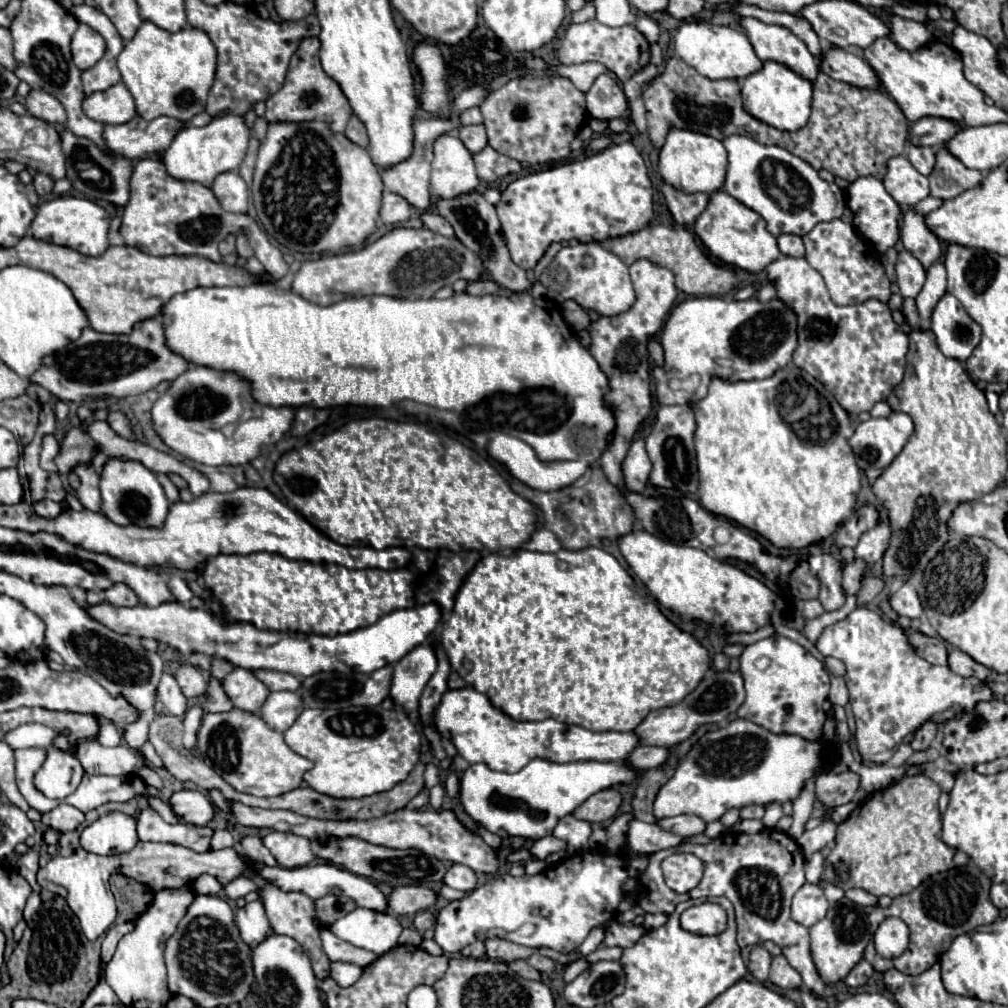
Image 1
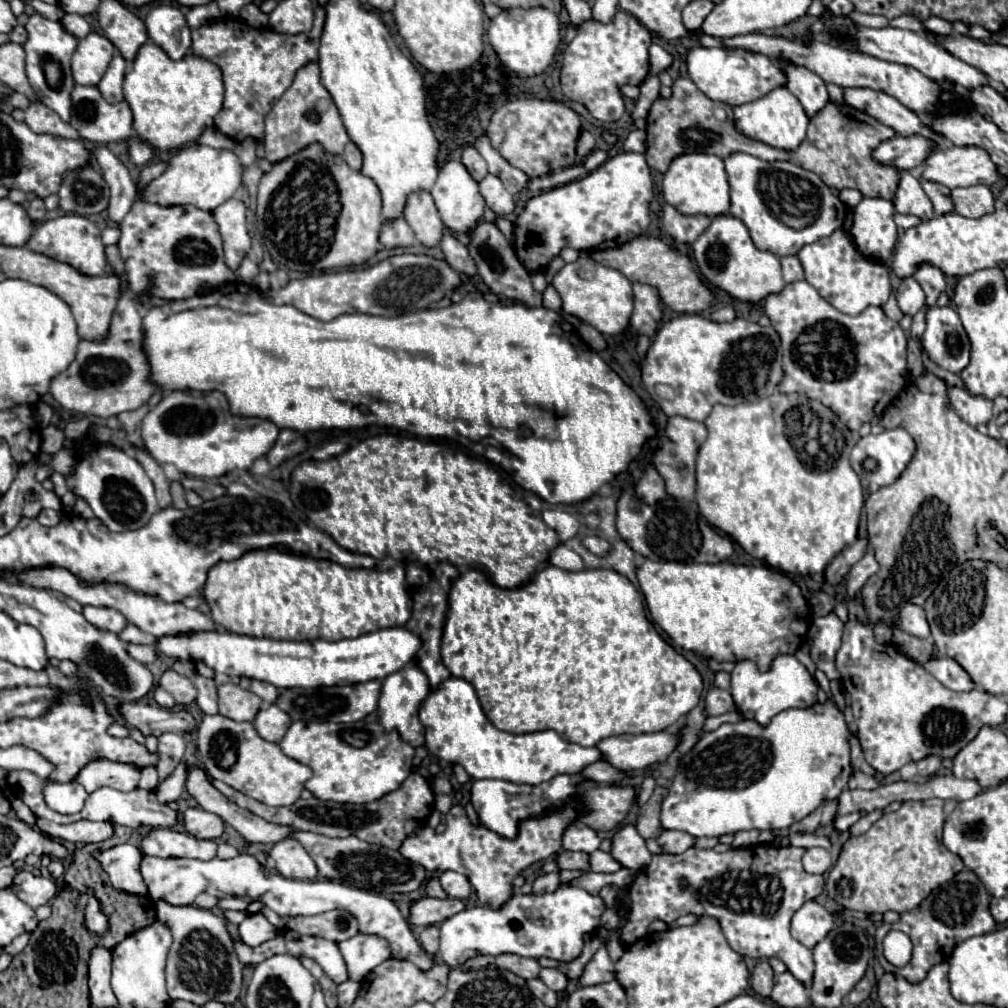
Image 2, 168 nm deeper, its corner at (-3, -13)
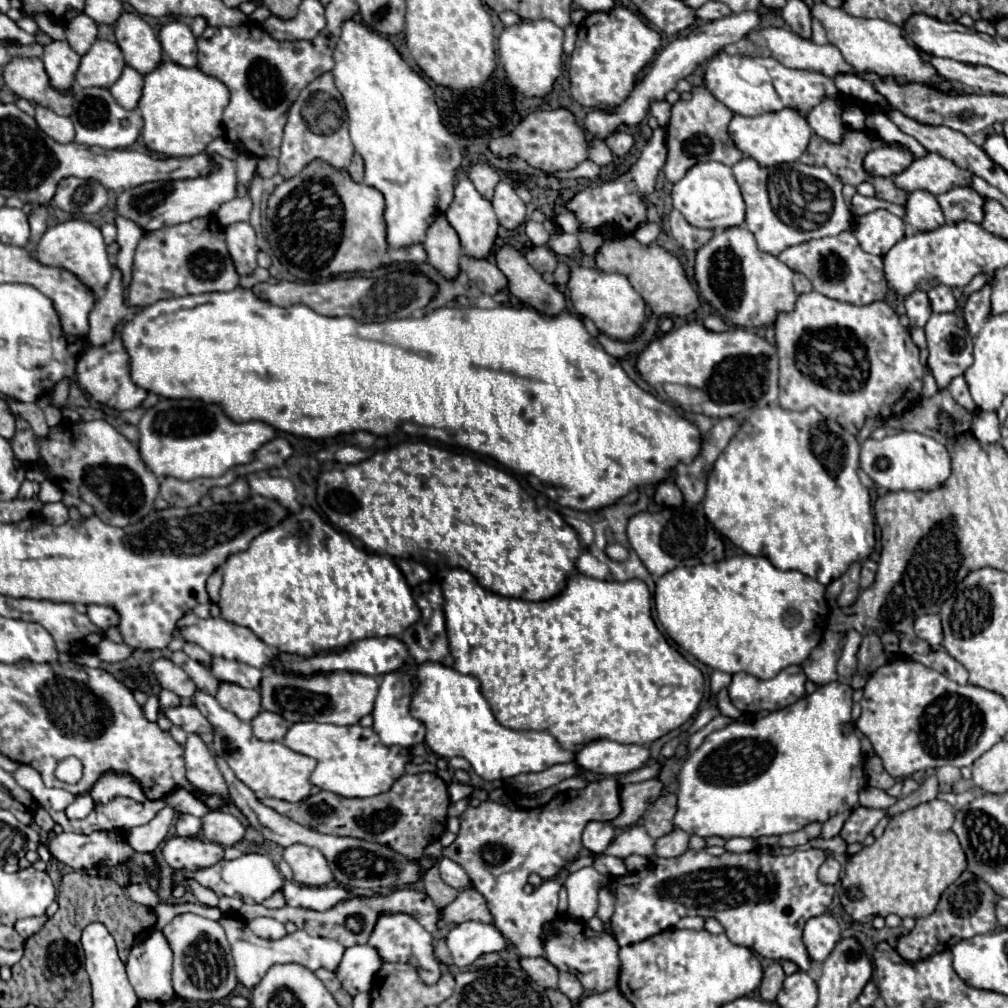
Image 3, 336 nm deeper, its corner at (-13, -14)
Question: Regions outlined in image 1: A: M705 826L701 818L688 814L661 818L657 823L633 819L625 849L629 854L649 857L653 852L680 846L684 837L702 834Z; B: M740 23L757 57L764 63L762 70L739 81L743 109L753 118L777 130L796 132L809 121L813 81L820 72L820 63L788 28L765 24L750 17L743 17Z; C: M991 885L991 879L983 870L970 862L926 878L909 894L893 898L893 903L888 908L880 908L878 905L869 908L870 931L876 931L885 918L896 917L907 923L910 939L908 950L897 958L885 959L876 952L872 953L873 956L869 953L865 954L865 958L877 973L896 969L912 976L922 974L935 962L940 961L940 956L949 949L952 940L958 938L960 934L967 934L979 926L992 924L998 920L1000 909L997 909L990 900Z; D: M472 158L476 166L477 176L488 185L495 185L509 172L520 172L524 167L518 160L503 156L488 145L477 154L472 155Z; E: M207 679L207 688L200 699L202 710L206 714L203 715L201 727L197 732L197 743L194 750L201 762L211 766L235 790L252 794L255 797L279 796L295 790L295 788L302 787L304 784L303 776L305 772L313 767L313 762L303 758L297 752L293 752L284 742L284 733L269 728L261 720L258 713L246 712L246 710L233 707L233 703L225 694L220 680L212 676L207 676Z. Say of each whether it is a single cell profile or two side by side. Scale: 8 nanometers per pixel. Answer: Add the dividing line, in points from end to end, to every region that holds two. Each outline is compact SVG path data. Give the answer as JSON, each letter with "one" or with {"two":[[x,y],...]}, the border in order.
{"A":{"two":[[657,823],[661,829],[683,837]]},"B":{"two":[[764,63],[768,60],[782,63],[812,83]]},"C":"one","D":"one","E":{"two":[[233,707],[227,711],[208,711],[206,713]]}}

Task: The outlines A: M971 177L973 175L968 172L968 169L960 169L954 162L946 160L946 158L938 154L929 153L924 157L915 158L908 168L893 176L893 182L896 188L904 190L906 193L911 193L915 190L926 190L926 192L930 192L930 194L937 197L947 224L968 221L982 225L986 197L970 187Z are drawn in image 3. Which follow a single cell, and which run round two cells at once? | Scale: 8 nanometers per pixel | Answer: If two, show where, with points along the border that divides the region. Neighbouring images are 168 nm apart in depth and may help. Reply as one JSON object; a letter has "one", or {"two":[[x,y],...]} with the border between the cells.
{"A":{"two":[[969,187],[963,185],[954,186],[936,196]]}}

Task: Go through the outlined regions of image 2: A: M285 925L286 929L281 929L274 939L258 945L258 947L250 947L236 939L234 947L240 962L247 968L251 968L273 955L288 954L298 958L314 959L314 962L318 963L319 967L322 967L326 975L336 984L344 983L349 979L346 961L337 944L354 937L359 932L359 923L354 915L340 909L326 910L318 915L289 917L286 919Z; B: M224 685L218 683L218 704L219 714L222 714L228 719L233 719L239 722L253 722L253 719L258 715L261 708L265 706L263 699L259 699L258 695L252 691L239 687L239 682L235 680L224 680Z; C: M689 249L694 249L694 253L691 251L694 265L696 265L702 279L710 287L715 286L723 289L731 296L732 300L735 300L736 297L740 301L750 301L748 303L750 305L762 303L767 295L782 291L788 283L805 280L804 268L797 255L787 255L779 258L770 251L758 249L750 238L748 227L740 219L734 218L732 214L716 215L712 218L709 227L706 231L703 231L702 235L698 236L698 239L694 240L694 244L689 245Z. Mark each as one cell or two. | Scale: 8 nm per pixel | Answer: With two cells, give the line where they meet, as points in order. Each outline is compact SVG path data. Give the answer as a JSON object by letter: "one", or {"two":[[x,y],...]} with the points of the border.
{"A":{"two":[[286,929],[290,928],[300,934],[321,936],[334,940],[337,943]]},"B":"one","C":{"two":[[779,258],[782,277],[787,283]]}}

